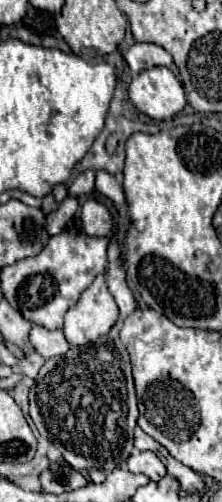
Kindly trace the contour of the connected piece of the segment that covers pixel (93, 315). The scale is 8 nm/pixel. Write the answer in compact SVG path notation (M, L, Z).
M99 275L83 293L75 307L65 315L63 333L69 345L89 345L109 333L119 319L115 299L109 295L107 281Z

